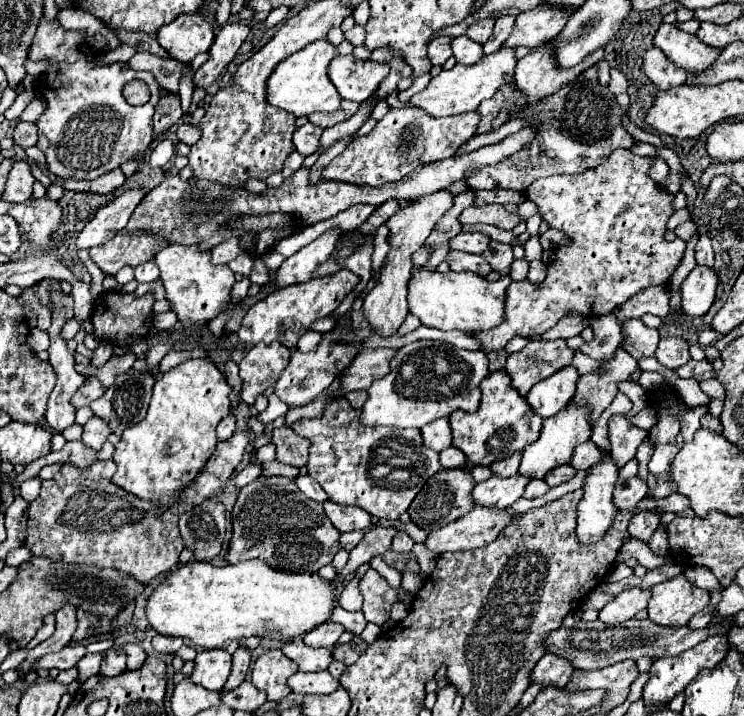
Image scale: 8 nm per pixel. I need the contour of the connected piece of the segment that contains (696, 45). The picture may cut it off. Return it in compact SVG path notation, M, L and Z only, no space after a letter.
M662 23L654 45L676 65L688 71L688 75L700 75L702 71L710 69L716 59L720 57L722 49L714 49L710 45L704 45L694 35L680 31L676 25Z

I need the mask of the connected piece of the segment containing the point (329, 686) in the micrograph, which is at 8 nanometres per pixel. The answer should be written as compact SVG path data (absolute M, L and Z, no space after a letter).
M320 671L320 673L296 673L288 679L288 685L302 695L330 695L334 693L340 683L338 679L334 679L328 671Z

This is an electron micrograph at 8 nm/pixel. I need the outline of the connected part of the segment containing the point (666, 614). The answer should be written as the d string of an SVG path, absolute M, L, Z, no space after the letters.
M684 573L652 587L648 619L656 625L682 627L710 603L710 593L692 585Z

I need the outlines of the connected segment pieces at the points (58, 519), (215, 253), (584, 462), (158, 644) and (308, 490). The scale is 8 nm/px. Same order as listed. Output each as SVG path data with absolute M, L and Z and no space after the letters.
M244 431L234 433L230 439L220 441L214 455L204 465L192 487L186 489L186 497L172 509L156 519L156 505L140 501L136 495L112 485L114 461L96 461L88 469L80 471L74 465L62 465L62 469L50 479L42 481L42 491L28 507L28 535L24 545L32 555L52 557L64 563L86 563L96 567L112 567L132 573L142 583L152 581L156 575L170 571L178 563L178 555L184 549L184 541L178 531L178 519L182 513L222 493L226 481L236 471L246 451L250 435Z
M236 237L234 239L228 239L228 241L224 241L224 243L220 243L218 247L214 247L212 251L210 251L210 261L212 261L212 265L226 265L226 263L230 263L234 257L238 257L242 253L242 249L240 249L240 245L238 245L238 241L236 241Z
M586 441L582 445L578 445L572 453L574 457L570 459L570 465L576 469L576 471L582 471L582 469L590 469L592 463L600 461L600 447L592 441Z
M156 635L152 639L152 647L156 653L160 655L172 655L174 651L178 651L182 647L182 639L180 637L166 637L166 635Z
M304 475L304 477L296 477L294 481L296 481L298 489L300 489L308 499L312 499L312 501L316 501L316 503L324 503L324 501L328 501L326 491L324 491L316 481L312 481L312 477Z

